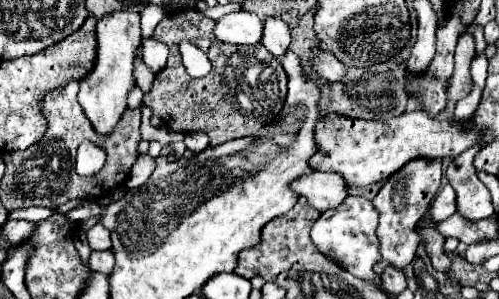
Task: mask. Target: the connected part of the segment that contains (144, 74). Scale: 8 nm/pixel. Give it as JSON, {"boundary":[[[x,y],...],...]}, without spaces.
{"boundary":[[[142,48],[138,50],[136,60],[134,62],[134,76],[136,83],[144,93],[150,91],[155,74],[142,61]]]}

